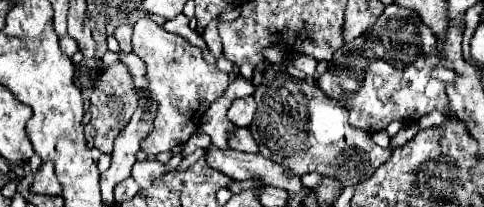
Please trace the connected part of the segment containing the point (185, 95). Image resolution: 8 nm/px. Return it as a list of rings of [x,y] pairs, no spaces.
[[[140,16],[134,24],[132,52],[146,64],[146,90],[156,104],[154,130],[142,142],[142,150],[150,156],[166,152],[180,142],[186,142],[200,126],[202,114],[228,88],[228,74],[210,66],[202,58],[202,50],[186,42],[182,36],[164,30],[148,16]]]

